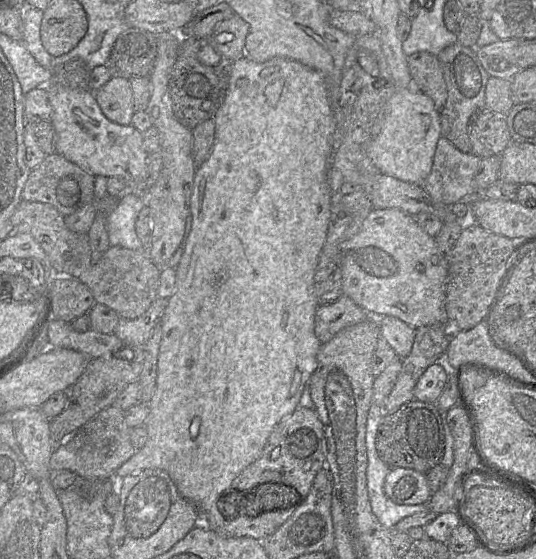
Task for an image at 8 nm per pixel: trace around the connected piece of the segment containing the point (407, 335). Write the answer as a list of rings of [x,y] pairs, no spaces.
[[[393,316],[378,318],[380,337],[384,338],[393,348],[400,359],[409,355],[414,337],[415,328]]]

